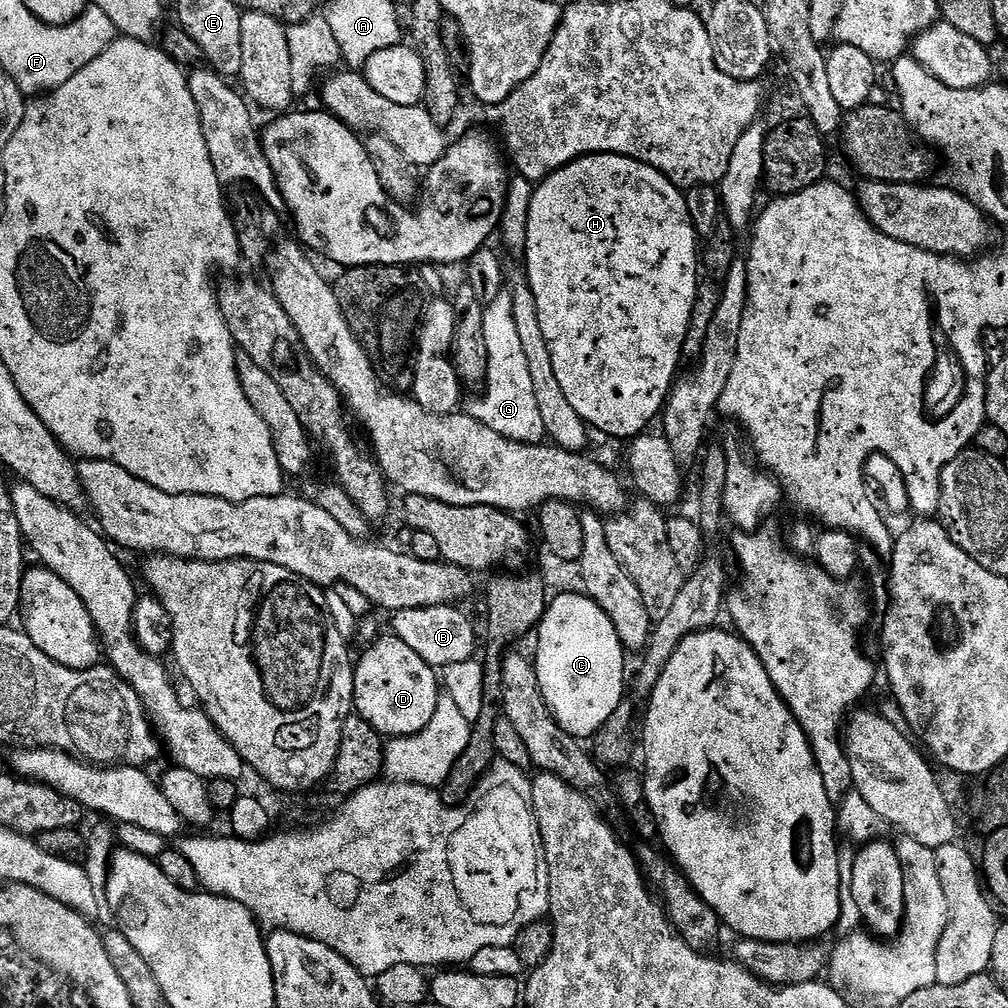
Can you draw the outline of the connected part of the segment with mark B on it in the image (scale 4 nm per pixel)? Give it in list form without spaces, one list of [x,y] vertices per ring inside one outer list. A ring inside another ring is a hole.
[[[450,604],[402,610],[391,617],[391,631],[402,638],[402,642],[406,642],[406,646],[417,652],[418,658],[422,658],[431,668],[443,670],[454,662],[466,662],[477,655],[476,628],[471,618],[460,610]]]

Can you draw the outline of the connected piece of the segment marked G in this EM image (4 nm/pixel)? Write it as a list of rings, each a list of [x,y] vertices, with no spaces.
[[[502,294],[494,298],[484,309],[486,318],[486,354],[488,355],[488,377],[484,379],[484,397],[476,404],[474,415],[482,426],[502,434],[519,444],[539,444],[546,433],[542,413],[538,410],[538,397],[534,394],[534,378],[530,378],[530,362],[522,350],[518,325],[514,322],[512,297]]]

